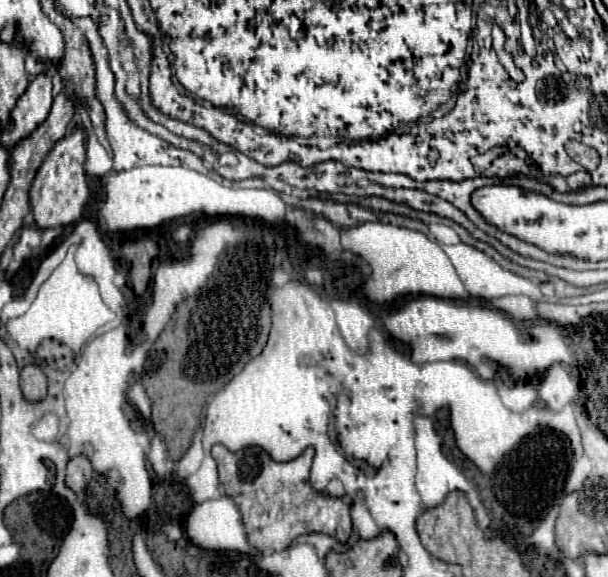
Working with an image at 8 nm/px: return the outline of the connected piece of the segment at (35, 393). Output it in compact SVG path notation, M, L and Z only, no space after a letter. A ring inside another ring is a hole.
M26 365L20 371L20 387L26 399L38 401L46 395L46 375L38 365Z

